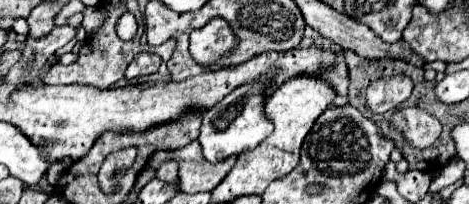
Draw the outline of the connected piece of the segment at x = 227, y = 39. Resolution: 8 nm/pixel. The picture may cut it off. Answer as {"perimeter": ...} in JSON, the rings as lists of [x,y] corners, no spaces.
{"perimeter":[[[213,19],[205,27],[191,33],[191,53],[195,53],[195,59],[199,65],[213,65],[217,59],[223,57],[223,53],[231,51],[237,45],[237,37],[233,35],[231,27],[223,19]]]}

